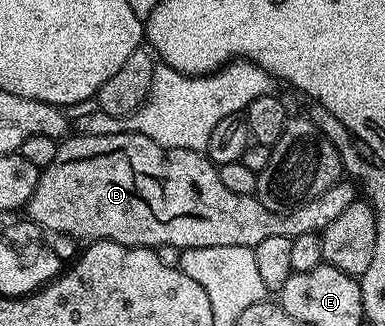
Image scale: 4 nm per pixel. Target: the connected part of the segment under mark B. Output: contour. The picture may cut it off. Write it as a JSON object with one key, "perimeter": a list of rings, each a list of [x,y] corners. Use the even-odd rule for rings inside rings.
{"perimeter":[[[140,132],[73,136],[60,143],[57,158],[53,158],[49,166],[41,169],[39,181],[25,212],[48,233],[60,232],[63,236],[72,236],[82,242],[112,240],[130,248],[152,250],[182,250],[205,246],[245,246],[255,249],[261,242],[265,242],[265,238],[294,240],[301,234],[321,234],[329,222],[335,221],[357,199],[356,185],[350,179],[340,178],[336,184],[329,186],[329,190],[317,194],[317,198],[309,198],[309,202],[296,208],[274,212],[266,208],[256,195],[233,194],[233,190],[228,190],[221,183],[218,167],[203,152],[162,148],[153,142],[153,138],[145,138],[145,134]]]}

